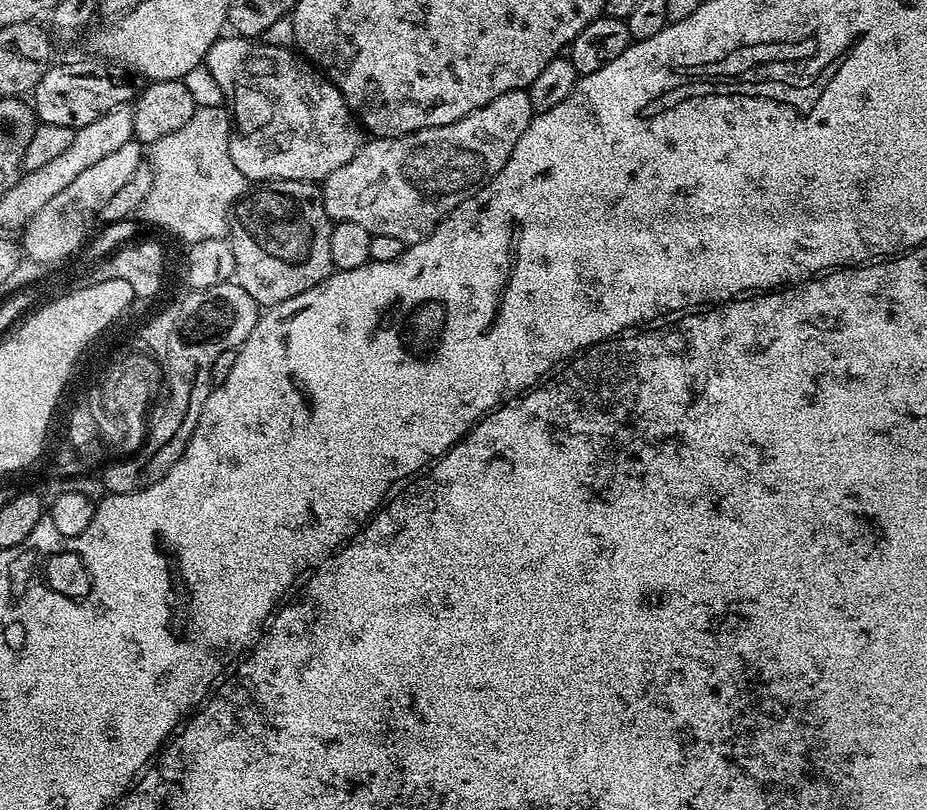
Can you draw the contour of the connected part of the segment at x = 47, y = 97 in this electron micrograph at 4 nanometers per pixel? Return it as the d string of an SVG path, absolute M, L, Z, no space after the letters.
M103 58L95 59L53 63L45 68L38 86L30 93L30 104L39 123L75 129L90 126L94 118L102 118L102 114L114 110L114 106L122 106L133 99L134 88L132 92L131 82L124 77L125 69Z

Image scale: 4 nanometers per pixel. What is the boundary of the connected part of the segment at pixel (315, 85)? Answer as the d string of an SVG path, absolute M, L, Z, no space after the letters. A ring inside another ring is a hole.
M224 34L214 46L210 46L206 61L209 71L219 73L220 60L252 60L245 68L239 68L236 64L230 65L228 82L226 80L230 104L232 100L230 120L234 125L234 131L230 136L230 158L234 158L234 166L238 166L245 181L320 182L331 172L338 170L338 166L346 166L346 162L354 158L362 143L361 125L346 106L340 91L328 81L327 76L317 71L311 63L301 59L292 48L279 48L263 42L253 42L247 36Z

